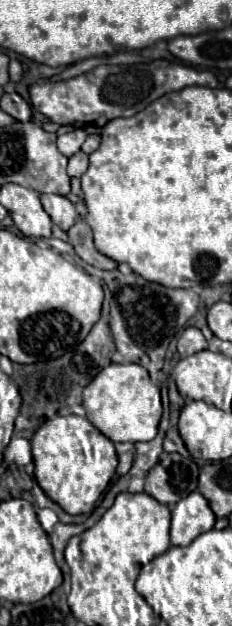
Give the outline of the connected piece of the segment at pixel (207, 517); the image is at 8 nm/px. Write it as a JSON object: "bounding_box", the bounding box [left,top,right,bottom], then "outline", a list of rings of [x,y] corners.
{"bounding_box":[172,491,216,545],"outline":[[[194,491],[186,499],[178,501],[172,509],[172,545],[188,545],[200,533],[210,531],[216,523],[216,515],[212,513],[204,495]]]}

